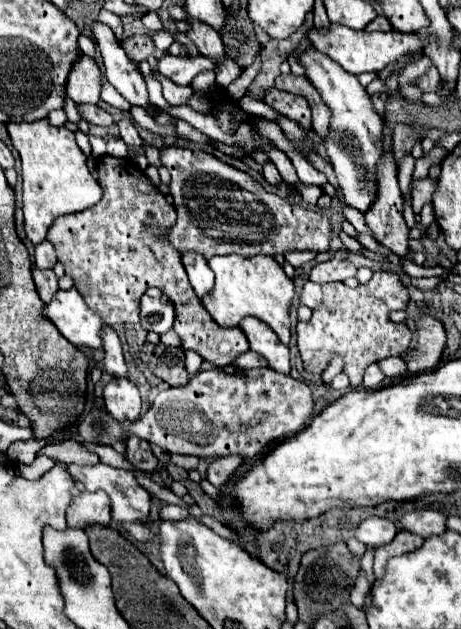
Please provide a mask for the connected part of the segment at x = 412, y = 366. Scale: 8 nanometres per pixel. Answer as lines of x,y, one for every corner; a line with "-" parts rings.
425,316
417,322
417,344
407,354
407,372
419,374
425,370
433,370
445,350
445,330
443,326
433,320
431,316

